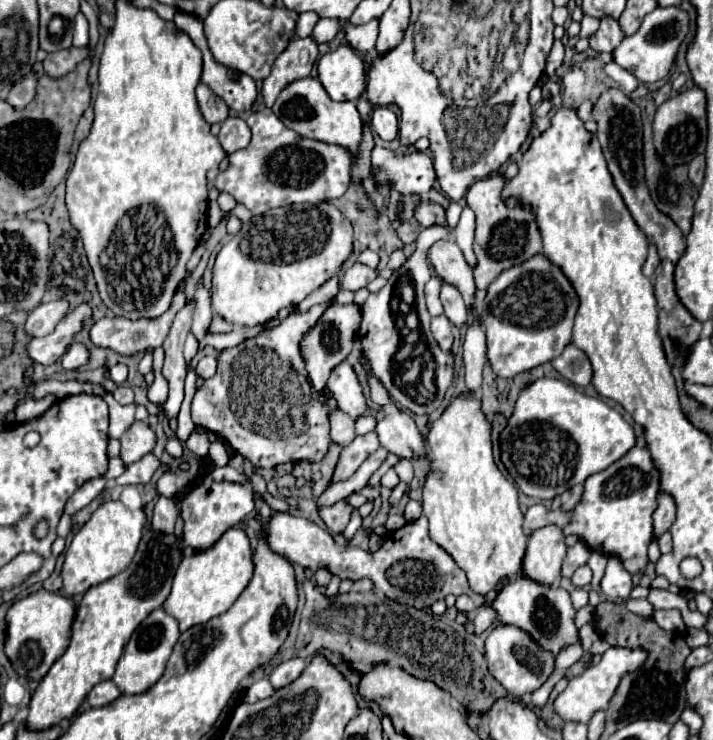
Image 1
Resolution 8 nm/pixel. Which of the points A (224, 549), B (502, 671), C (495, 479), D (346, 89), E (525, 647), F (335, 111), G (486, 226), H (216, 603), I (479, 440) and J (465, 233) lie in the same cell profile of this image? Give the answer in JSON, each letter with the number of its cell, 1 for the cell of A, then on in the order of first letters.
{"A":1,"B":2,"C":3,"D":4,"E":2,"F":5,"G":6,"H":1,"I":3,"J":7}

